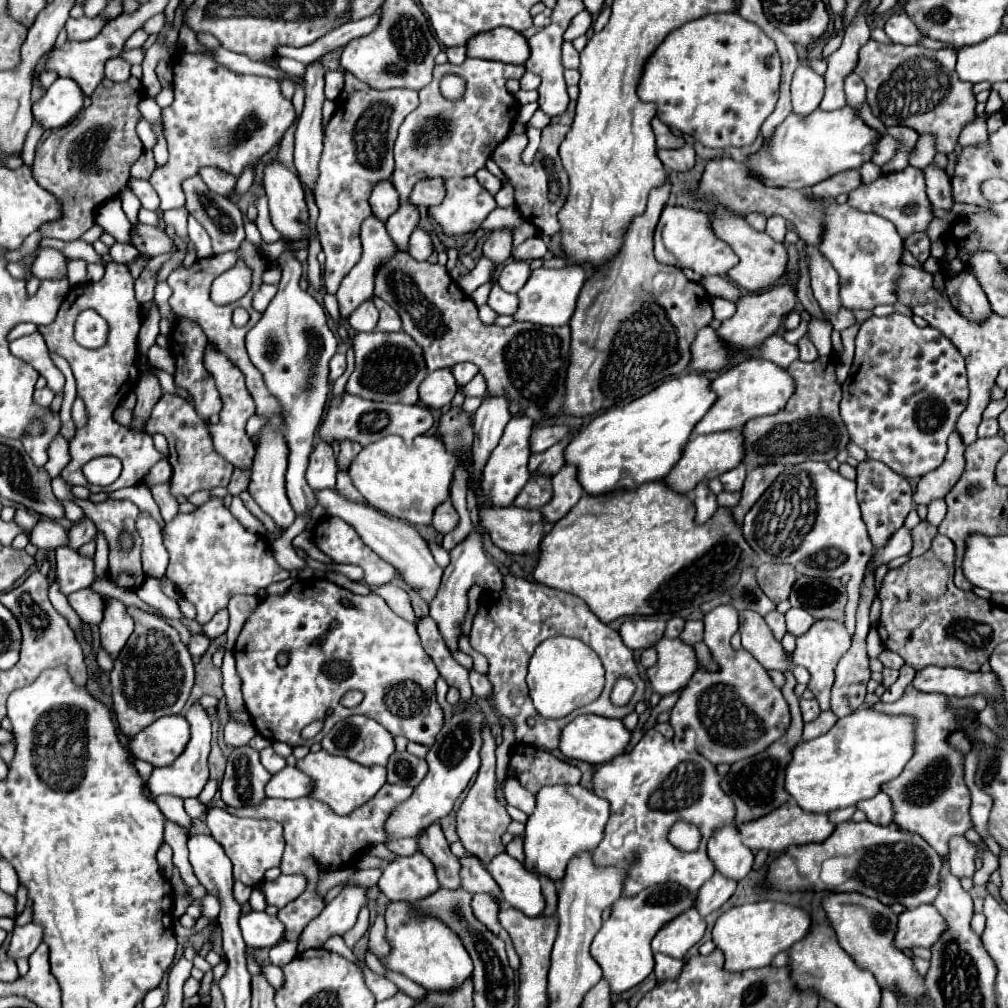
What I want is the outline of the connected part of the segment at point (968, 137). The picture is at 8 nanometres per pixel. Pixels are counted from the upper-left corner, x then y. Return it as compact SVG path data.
M985 113L977 114L976 119L963 128L958 137L958 144L961 147L974 146L987 141L988 130L985 117Z

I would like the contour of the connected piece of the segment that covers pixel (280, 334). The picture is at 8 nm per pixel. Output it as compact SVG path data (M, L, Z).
M285 248L283 254L277 258L277 266L283 270L279 290L267 310L263 312L263 318L249 330L247 334L247 352L253 362L253 366L263 374L263 380L269 388L269 392L281 402L285 420L287 420L287 446L289 446L289 468L287 468L287 496L297 514L307 514L311 516L311 510L317 506L315 492L309 488L305 480L305 470L307 470L307 460L313 450L315 434L321 424L321 416L327 404L327 394L331 390L329 384L329 360L335 354L337 340L333 332L327 328L327 318L323 306L317 304L317 300L299 288L299 278L303 274L303 264L295 258L295 252L291 248Z

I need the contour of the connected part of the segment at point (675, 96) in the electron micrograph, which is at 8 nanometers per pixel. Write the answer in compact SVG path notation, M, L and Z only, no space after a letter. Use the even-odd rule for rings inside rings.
M737 12L707 14L705 18L687 22L667 34L643 66L637 96L643 102L653 102L657 106L657 118L663 124L693 136L707 148L741 148L755 142L761 124L775 110L779 98L779 78L781 58L775 42L771 42L767 34L755 28L755 24L743 20Z

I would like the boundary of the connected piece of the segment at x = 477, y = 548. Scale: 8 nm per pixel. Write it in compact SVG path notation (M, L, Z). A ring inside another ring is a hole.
M477 520L477 524L473 526L473 532L451 550L451 564L443 572L443 584L439 586L435 600L431 600L431 604L429 604L431 618L437 622L437 628L451 652L459 650L457 640L461 636L461 624L465 622L465 616L469 610L469 602L467 602L469 588L475 584L485 590L501 590L503 588L499 570L487 560L487 556L483 552L483 532L485 532L485 528Z

